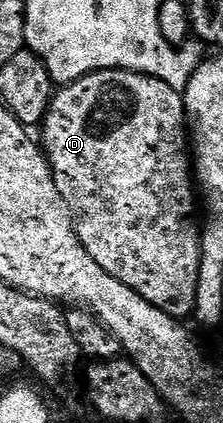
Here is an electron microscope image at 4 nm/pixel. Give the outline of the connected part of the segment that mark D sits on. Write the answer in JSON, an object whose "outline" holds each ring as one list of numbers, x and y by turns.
{"outline":[[96,70,94,74,88,74,79,80,62,85,54,93,53,100,49,103,49,113,46,114,43,123,44,130,43,149,49,159,49,167,53,170,53,179,59,192,63,192,63,200,67,200,69,211,73,213,73,227,77,229,79,240,83,248,87,248,95,264,99,264,99,268,115,276,115,280,127,284,127,288,139,292,139,296,155,304,155,308,167,312,172,318,188,319,193,313,197,299,202,227,199,225,199,198,193,195,195,174,191,169,191,142,187,137,184,97,163,80,146,74,136,74,133,70]]}

